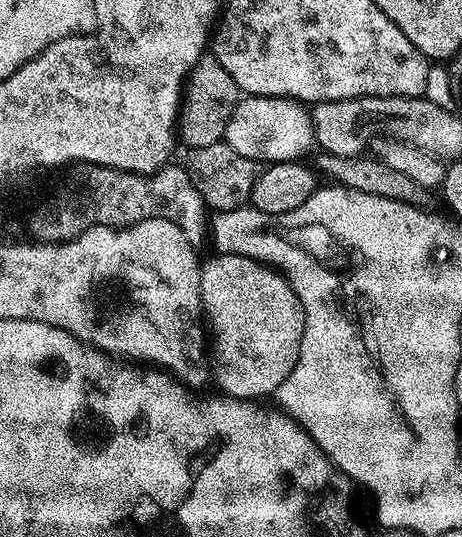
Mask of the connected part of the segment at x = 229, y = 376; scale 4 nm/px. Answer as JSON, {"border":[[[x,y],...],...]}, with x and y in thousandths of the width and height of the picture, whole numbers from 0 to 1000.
{"border":[[[470,469],[468,479],[444,484],[433,497],[433,574],[455,637],[455,702],[478,734],[530,743],[580,743],[636,691],[645,676],[647,648],[658,629],[654,568],[639,553],[619,516],[595,499],[550,480],[513,471]]]}

